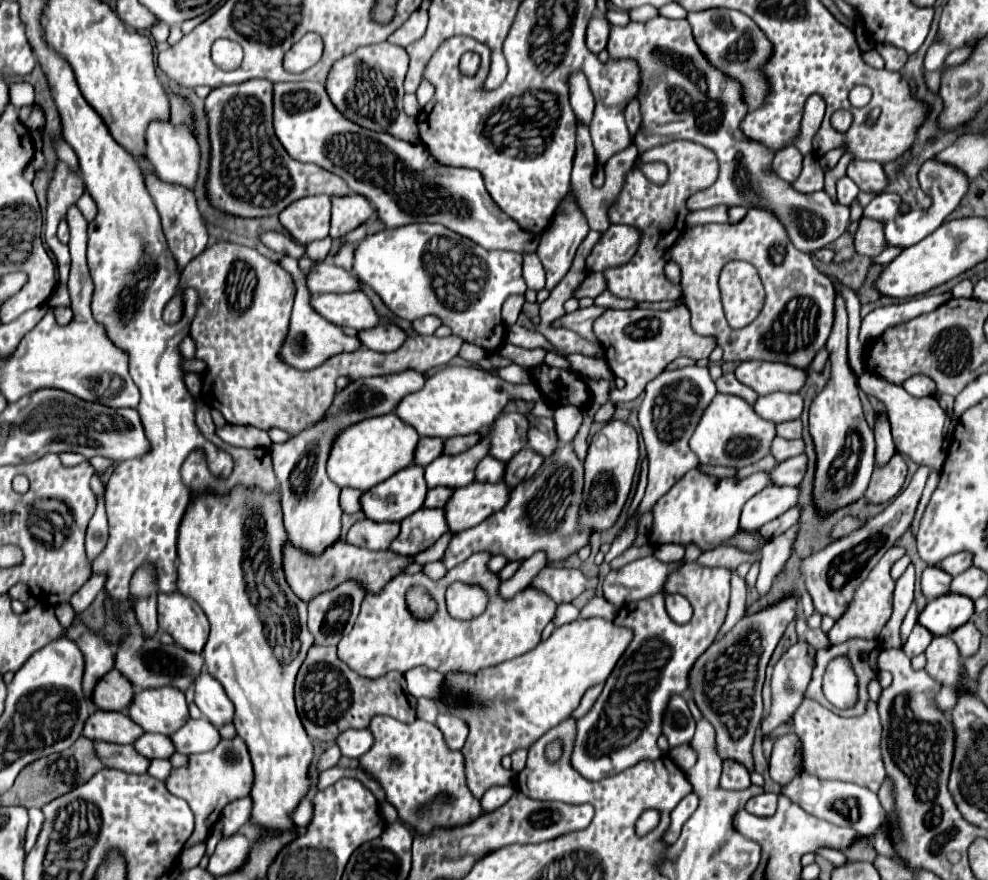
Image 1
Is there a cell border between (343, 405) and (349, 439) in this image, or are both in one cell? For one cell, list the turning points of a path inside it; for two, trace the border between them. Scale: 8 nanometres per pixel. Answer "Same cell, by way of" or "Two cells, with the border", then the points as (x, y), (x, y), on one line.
Two cells, with the border (341, 489), (328, 478), (326, 471), (332, 442), (335, 442), (336, 436), (343, 429), (366, 420), (366, 418), (372, 419), (384, 414), (395, 413)

